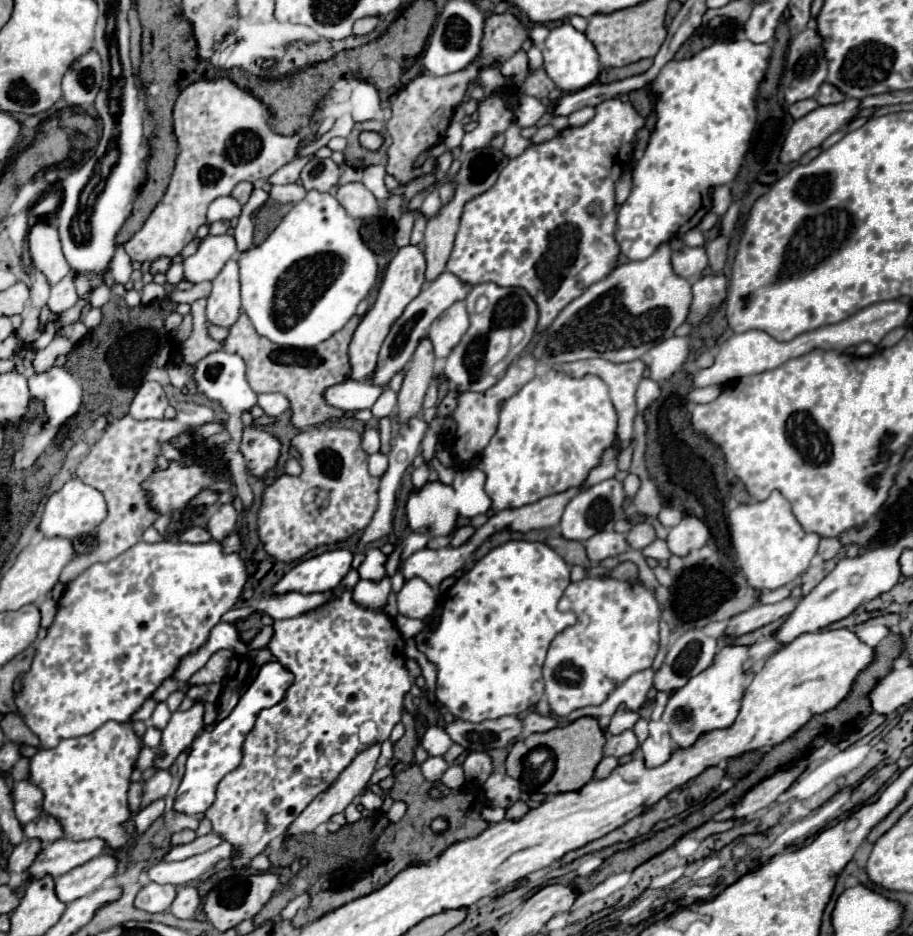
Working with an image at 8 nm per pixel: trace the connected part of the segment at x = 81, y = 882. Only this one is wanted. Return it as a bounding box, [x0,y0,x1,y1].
[58,852,118,902]

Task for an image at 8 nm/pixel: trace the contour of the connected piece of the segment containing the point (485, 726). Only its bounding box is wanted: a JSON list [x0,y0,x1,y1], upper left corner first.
[444,716,522,752]

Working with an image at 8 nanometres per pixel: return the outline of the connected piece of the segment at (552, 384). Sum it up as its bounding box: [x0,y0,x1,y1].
[478,368,616,508]

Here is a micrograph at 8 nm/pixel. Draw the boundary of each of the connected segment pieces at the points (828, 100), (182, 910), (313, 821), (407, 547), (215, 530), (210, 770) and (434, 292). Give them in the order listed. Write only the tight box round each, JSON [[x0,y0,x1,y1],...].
[[816,82,846,106],[170,886,200,920],[286,744,382,836],[402,532,430,560],[208,504,238,542],[174,662,294,814],[370,272,470,386]]

